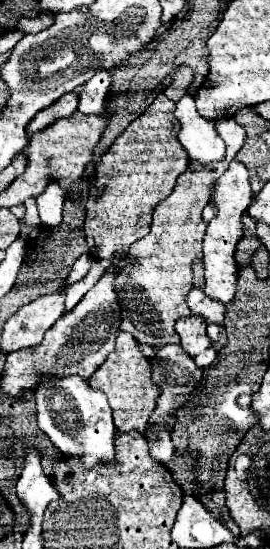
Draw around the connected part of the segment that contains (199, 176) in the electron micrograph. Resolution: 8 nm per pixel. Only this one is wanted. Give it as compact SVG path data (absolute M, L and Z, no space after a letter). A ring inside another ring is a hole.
M219 119L215 123L219 137L225 141L225 157L213 163L189 163L187 171L179 175L173 193L155 207L153 223L149 235L133 243L127 251L127 265L117 271L115 293L121 307L121 331L131 333L137 341L151 347L165 343L179 343L179 335L173 325L179 317L191 315L185 295L191 289L191 263L201 257L201 241L205 235L205 223L201 221L201 211L209 203L209 193L215 183L235 159L237 151L243 147L245 129L233 119Z

